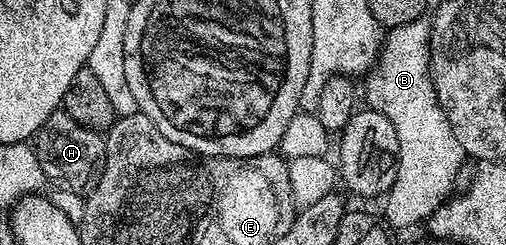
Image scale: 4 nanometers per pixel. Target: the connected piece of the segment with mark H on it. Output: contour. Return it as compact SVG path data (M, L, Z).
M58 110L43 122L32 149L39 158L39 166L43 166L46 181L53 183L61 178L62 185L70 191L89 192L96 187L104 168L105 142L106 137L102 133L83 127L71 118L71 114Z

